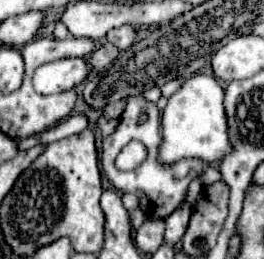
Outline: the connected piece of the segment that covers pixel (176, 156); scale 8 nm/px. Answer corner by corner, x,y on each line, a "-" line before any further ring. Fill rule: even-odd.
193,75
185,81
183,89
169,97
161,119
163,143
159,145
157,153
157,161
163,167
171,167
181,159
201,159
205,163
219,163
225,155
233,151
229,143
223,97
225,89
213,75

